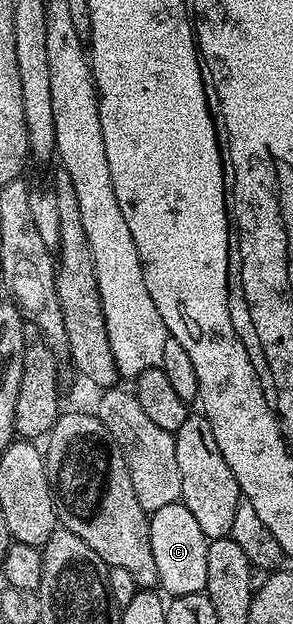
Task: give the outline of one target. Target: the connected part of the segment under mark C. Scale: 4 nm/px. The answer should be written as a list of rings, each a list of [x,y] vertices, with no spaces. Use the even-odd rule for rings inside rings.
[[[180,501],[163,505],[163,509],[149,515],[149,528],[151,553],[155,557],[155,569],[159,569],[160,590],[169,597],[202,594],[207,585],[207,549],[211,541],[203,529],[199,529],[191,509]]]

